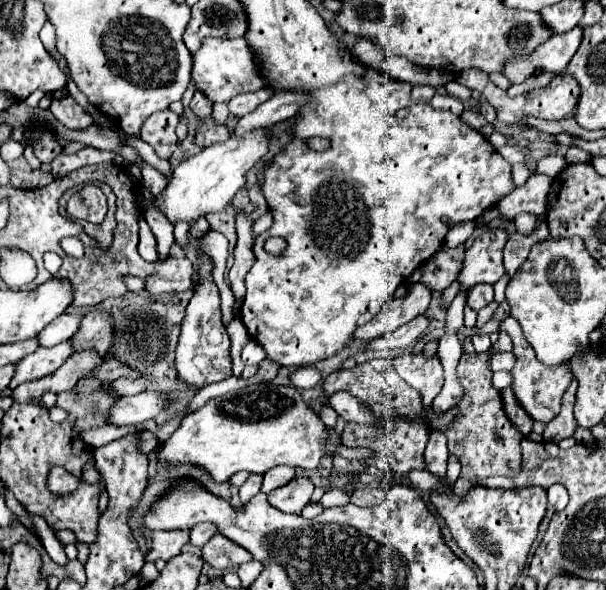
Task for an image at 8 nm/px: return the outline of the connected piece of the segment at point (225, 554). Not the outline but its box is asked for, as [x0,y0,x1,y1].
[201,535,253,569]

